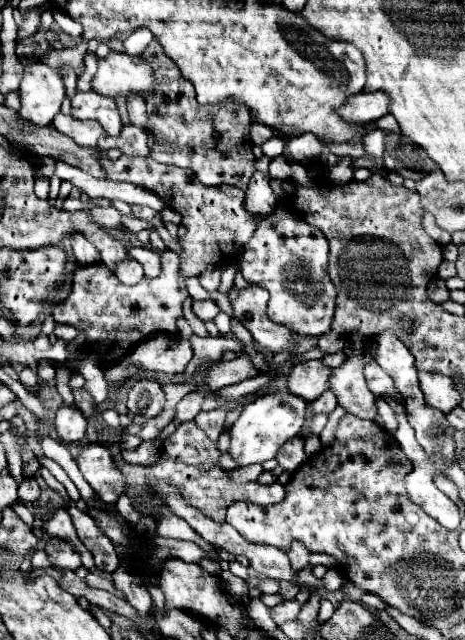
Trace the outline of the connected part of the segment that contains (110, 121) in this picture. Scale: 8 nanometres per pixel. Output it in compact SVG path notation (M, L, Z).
M86 53L84 57L86 71L82 77L78 77L78 91L72 97L72 117L76 119L94 119L98 121L106 135L118 135L122 129L122 119L116 109L116 103L110 97L102 97L92 91L90 81L96 73L96 55Z

